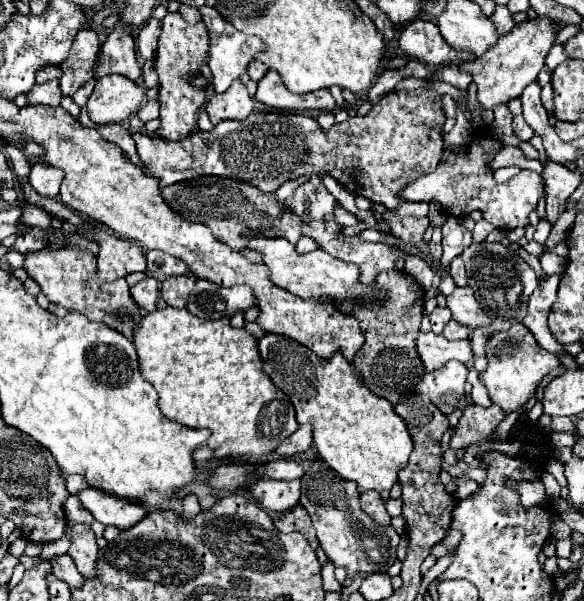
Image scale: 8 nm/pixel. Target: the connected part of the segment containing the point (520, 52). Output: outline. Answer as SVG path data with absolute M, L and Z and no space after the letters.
M532 18L522 24L516 24L512 32L500 36L500 44L492 46L484 58L476 58L472 62L462 62L460 68L472 74L478 86L478 100L486 110L492 110L498 104L508 104L512 98L518 98L522 90L536 80L538 72L544 66L544 58L554 46L556 26L548 22L548 18Z

